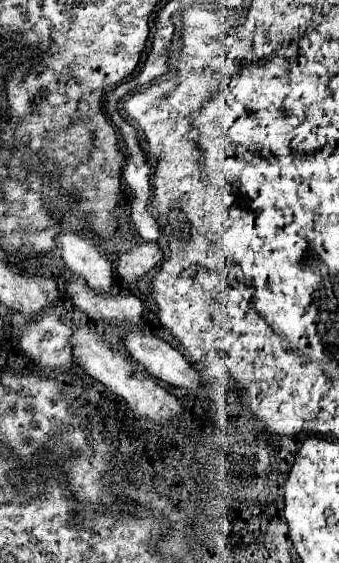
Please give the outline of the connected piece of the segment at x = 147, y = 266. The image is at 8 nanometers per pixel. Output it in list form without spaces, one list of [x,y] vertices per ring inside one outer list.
[[[145,242],[135,246],[131,252],[121,254],[117,272],[125,282],[137,282],[149,270],[153,270],[161,258],[163,258],[161,248],[155,242]]]

